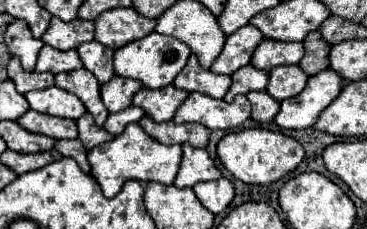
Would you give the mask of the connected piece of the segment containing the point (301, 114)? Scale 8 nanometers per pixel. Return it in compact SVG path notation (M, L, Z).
M327 68L319 72L307 80L307 86L299 96L281 102L281 110L275 116L277 126L289 130L311 128L317 122L319 114L329 106L331 100L339 96L341 90L343 78L335 70Z

